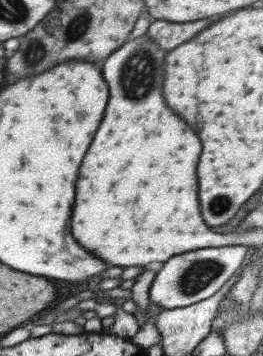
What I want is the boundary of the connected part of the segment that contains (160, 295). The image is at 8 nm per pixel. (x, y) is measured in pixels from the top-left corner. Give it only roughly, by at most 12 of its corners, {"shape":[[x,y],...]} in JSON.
{"shape":[[246,245],[174,255],[152,280],[151,303],[188,307],[239,271]]}

